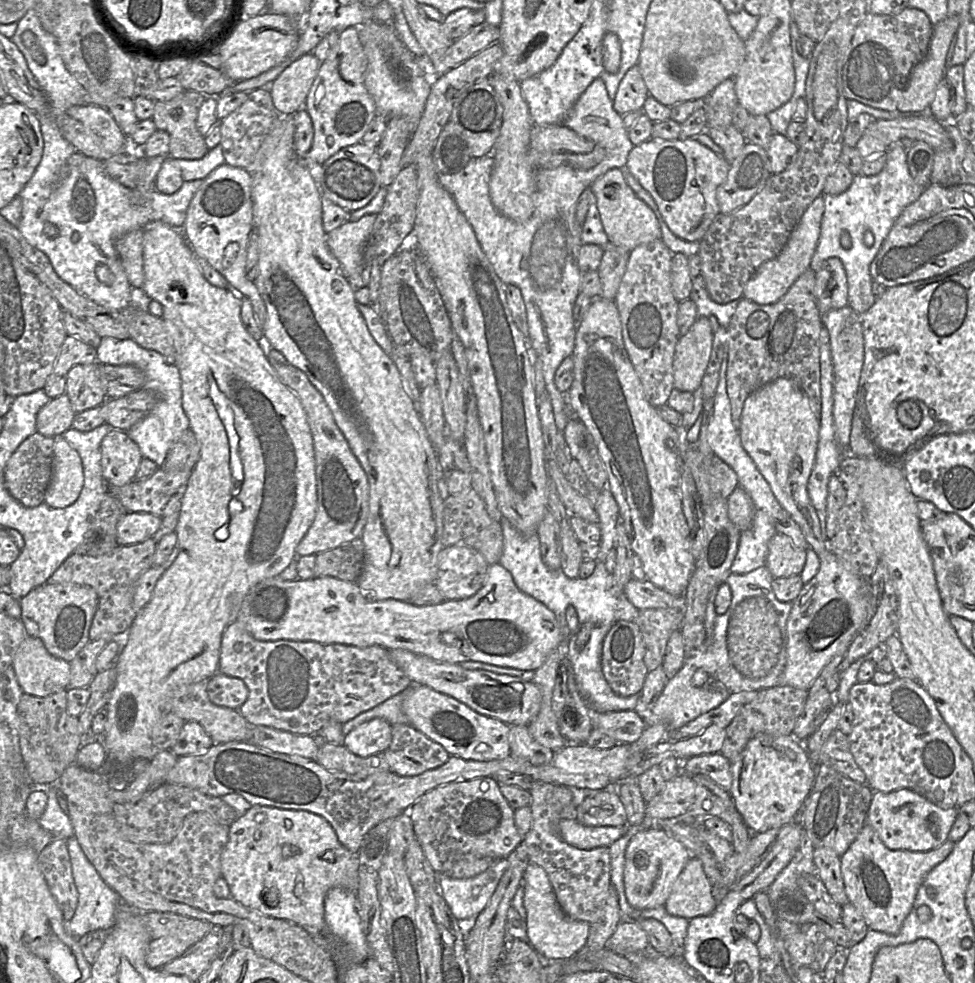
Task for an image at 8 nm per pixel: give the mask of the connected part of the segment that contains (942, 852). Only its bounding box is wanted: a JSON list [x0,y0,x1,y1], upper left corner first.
[840,824,955,935]

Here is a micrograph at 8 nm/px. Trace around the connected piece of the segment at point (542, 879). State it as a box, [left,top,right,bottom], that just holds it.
[522,864,590,960]

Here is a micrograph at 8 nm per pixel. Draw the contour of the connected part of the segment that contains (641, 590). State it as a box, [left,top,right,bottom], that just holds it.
[624,578,684,611]

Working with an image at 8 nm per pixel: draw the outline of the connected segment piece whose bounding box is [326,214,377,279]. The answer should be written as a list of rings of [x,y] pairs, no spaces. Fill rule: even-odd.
[[[374,214],[365,215],[357,221],[348,221],[327,233],[327,245],[340,264],[342,274],[348,279],[361,273],[365,265],[364,249],[376,220]]]

